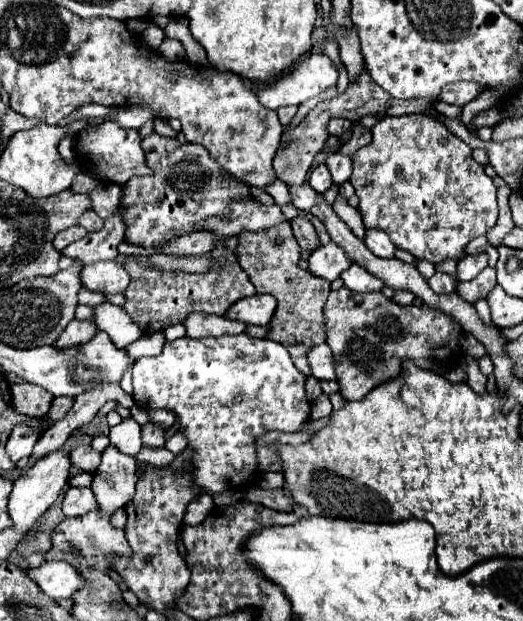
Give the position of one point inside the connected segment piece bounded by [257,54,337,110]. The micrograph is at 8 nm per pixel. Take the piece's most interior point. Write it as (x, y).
(312, 75)

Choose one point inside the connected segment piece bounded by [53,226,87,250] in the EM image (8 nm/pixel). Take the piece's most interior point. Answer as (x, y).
(70, 235)

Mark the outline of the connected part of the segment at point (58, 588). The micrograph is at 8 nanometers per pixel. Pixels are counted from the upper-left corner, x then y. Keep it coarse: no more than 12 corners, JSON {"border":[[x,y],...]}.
{"border":[[63,560],[29,570],[55,600],[87,586],[81,572]]}

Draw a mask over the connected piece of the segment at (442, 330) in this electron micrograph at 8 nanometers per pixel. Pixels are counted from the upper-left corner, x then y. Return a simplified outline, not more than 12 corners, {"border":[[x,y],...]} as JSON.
{"border":[[383,292],[323,308],[339,394],[459,356],[461,324]]}

